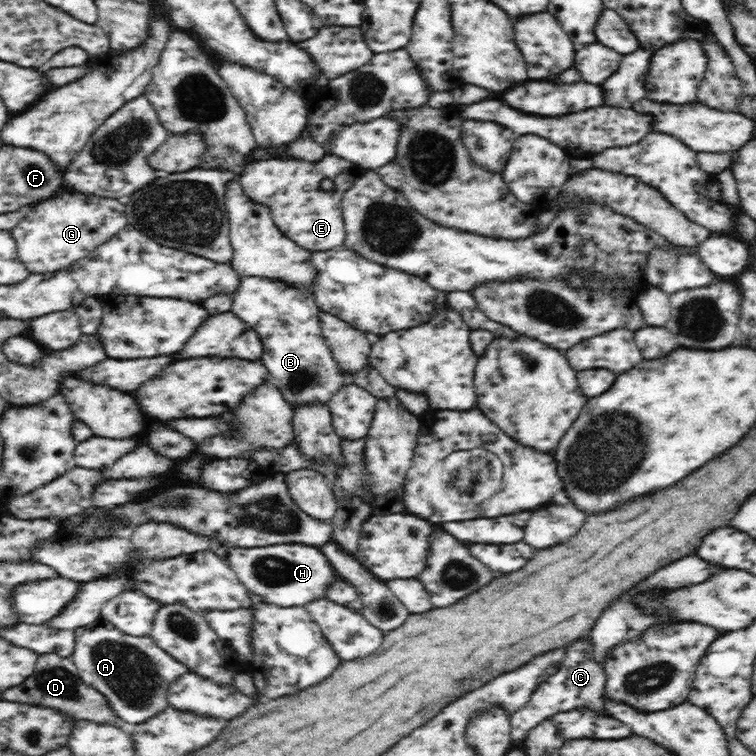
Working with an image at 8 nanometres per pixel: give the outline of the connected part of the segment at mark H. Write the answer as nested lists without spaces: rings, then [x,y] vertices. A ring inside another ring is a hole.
[[[272,544],[254,548],[219,546],[215,551],[225,559],[226,564],[230,565],[251,594],[281,607],[304,607],[313,600],[322,599],[326,594],[326,588],[340,578],[320,549],[306,544]]]

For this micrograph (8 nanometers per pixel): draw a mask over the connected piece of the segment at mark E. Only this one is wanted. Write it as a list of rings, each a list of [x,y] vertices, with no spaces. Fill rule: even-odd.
[[[323,156],[319,161],[270,158],[246,164],[235,180],[253,202],[271,209],[275,225],[286,238],[310,252],[324,252],[344,245],[343,194],[352,188],[358,174],[361,172],[356,164],[340,160],[338,156]],[[324,178],[334,181],[334,192],[320,190]]]

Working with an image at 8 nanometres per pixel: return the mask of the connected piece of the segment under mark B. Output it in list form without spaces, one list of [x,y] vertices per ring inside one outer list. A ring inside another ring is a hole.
[[[247,276],[241,277],[238,288],[235,290],[232,297],[233,303],[231,311],[236,314],[236,316],[240,317],[245,324],[248,324],[250,328],[260,336],[260,339],[262,339],[264,354],[260,356],[259,360],[261,360],[264,365],[266,365],[266,368],[268,368],[268,371],[270,371],[270,375],[274,378],[271,383],[278,388],[281,395],[284,396],[284,399],[292,405],[292,408],[296,408],[301,404],[327,404],[331,399],[331,396],[334,396],[334,393],[338,392],[338,389],[344,384],[344,375],[340,373],[340,367],[338,367],[338,363],[334,360],[334,355],[332,355],[332,351],[330,351],[330,347],[328,347],[328,343],[326,343],[326,339],[324,339],[324,336],[322,335],[321,320],[320,317],[318,317],[321,308],[317,305],[317,302],[314,299],[312,289],[308,289],[308,287],[294,287],[294,285],[286,283],[286,281],[272,279],[272,277]]]

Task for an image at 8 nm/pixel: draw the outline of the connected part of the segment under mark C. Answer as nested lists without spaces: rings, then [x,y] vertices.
[[[588,636],[584,637],[584,640],[576,640],[566,648],[558,672],[547,678],[546,682],[533,692],[530,701],[511,716],[512,747],[522,746],[530,730],[534,730],[543,720],[556,714],[570,712],[576,708],[588,708],[596,715],[607,715],[603,700],[607,682],[604,665],[600,661],[594,661],[590,652],[592,645]]]

